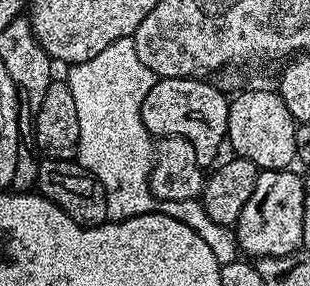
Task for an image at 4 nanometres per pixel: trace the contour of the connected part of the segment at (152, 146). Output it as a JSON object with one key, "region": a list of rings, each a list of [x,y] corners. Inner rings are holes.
{"region":[[[134,38],[113,41],[113,45],[105,45],[105,49],[97,53],[97,57],[89,57],[89,61],[74,64],[68,71],[71,72],[65,75],[65,81],[69,89],[73,89],[73,102],[77,105],[77,117],[81,125],[77,161],[105,189],[108,220],[118,221],[158,212],[160,215],[168,215],[193,228],[197,237],[201,237],[201,241],[205,241],[205,245],[213,249],[220,265],[232,263],[233,260],[240,258],[239,242],[235,240],[234,230],[217,225],[217,221],[213,221],[213,217],[205,213],[199,199],[165,201],[158,199],[151,191],[151,169],[155,165],[156,144],[153,142],[151,132],[143,123],[143,102],[145,97],[149,97],[149,89],[153,89],[157,76],[149,69],[145,69],[141,57],[137,57]]]}

